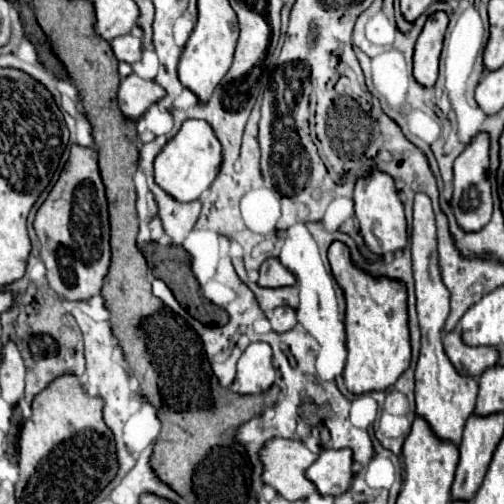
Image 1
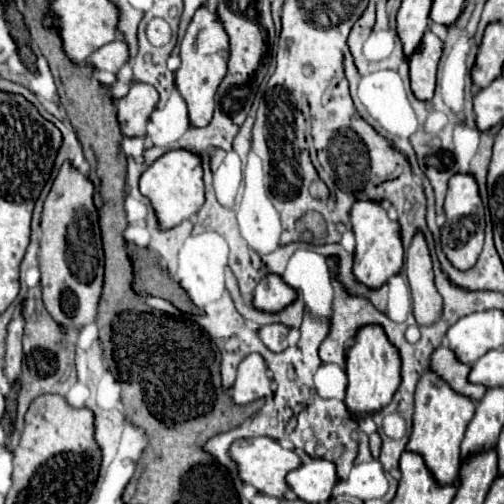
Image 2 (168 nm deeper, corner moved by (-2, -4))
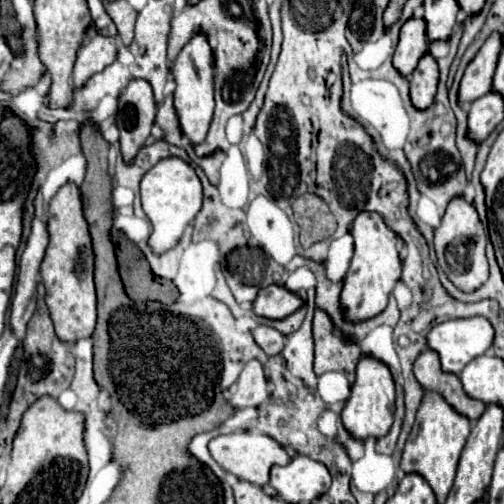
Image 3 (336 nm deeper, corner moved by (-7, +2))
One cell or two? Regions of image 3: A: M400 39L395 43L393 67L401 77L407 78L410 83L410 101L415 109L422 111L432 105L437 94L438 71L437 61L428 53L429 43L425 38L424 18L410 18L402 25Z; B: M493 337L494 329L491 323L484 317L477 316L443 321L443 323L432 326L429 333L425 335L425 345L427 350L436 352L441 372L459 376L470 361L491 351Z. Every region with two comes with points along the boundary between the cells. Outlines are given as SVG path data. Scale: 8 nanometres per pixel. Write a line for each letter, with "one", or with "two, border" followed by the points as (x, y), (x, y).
A: two, border (427, 52), (419, 59), (415, 69), (406, 77)
B: one

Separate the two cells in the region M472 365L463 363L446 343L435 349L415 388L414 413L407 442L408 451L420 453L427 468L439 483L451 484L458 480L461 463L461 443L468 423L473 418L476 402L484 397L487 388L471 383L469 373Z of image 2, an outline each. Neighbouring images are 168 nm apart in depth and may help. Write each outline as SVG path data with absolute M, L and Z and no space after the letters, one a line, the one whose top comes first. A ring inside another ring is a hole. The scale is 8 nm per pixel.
M446 343L435 349L429 366L441 379L447 381L454 391L471 397L473 402L479 402L488 390L484 385L469 381L468 376L472 365L460 361L455 351L451 350Z
M427 366L415 388L414 413L411 431L407 442L408 451L420 453L427 468L435 475L439 483L451 484L458 480L461 463L461 443L463 442L468 423L473 418L476 402L471 397L457 393L441 379L430 366Z

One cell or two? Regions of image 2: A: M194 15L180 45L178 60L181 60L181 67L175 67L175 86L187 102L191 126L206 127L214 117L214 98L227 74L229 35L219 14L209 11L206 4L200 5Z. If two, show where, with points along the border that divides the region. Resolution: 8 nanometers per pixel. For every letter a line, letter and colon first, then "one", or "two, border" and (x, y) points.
A: one

